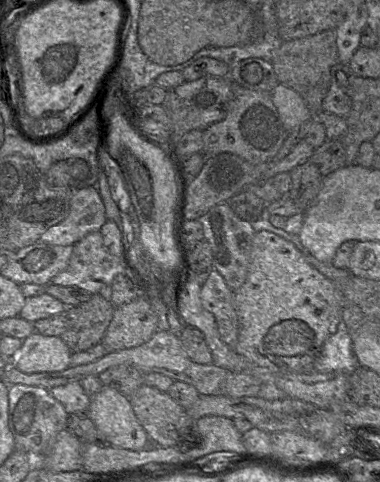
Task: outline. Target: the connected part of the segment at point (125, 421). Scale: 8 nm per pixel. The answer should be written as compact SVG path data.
M105 387L90 398L89 418L111 446L141 450L149 437L137 420L129 398L111 387Z

